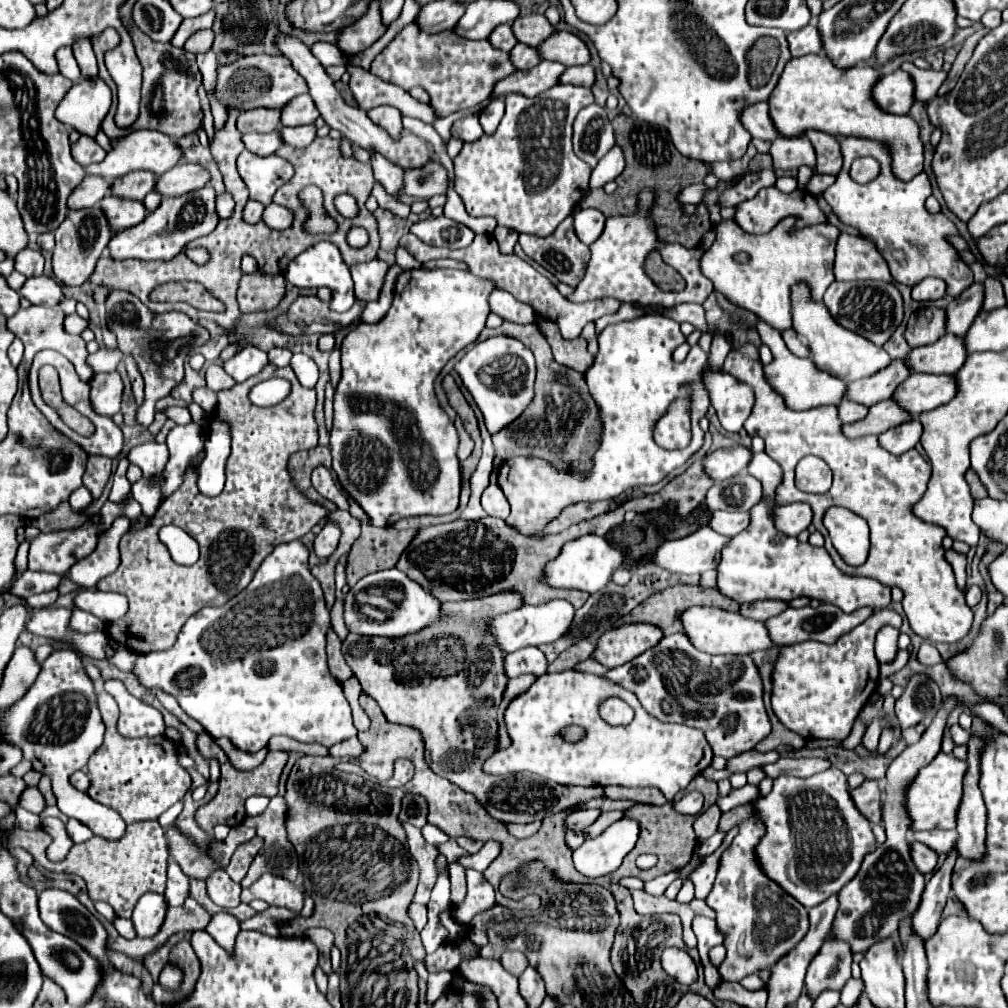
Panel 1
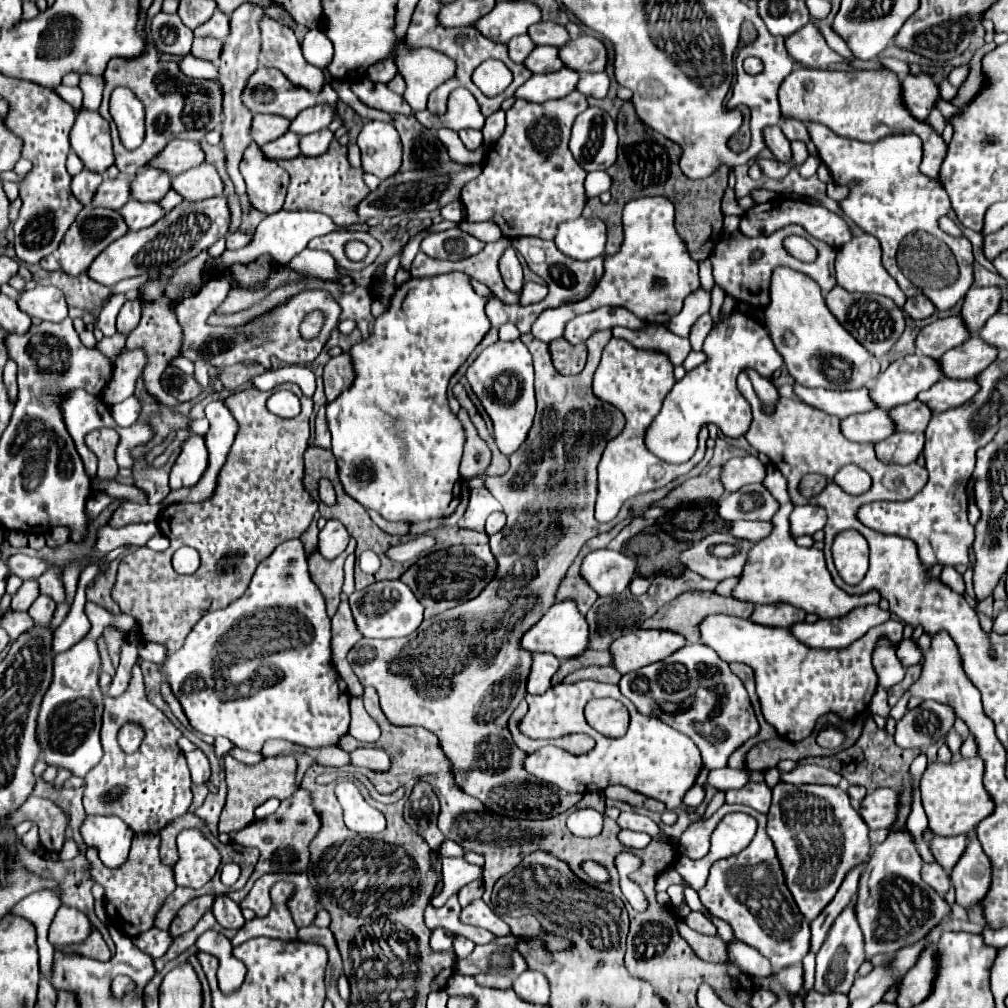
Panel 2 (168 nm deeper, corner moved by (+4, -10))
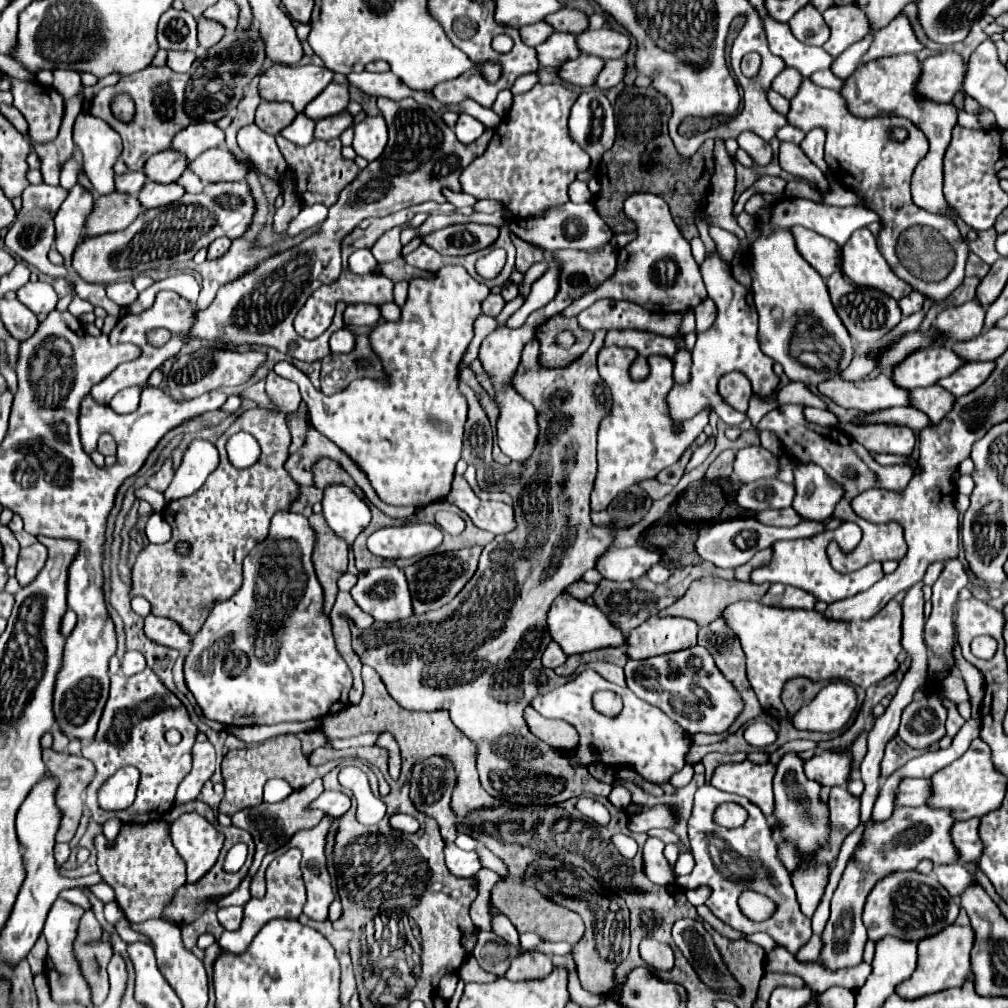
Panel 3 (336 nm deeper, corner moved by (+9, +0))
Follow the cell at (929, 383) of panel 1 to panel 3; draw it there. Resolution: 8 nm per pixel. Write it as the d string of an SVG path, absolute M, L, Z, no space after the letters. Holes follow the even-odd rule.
M967 362L957 372L953 372L953 376L939 380L939 384L943 388L949 388L949 392L953 392L953 396L959 398L973 392L979 384L983 384L993 372L993 368L995 368L993 362Z

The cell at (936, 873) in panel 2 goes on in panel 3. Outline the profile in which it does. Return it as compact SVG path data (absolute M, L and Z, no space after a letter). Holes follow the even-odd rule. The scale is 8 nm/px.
M949 864L945 868L933 868L933 876L945 886L951 896L961 896L969 886L973 886L971 874L961 864Z

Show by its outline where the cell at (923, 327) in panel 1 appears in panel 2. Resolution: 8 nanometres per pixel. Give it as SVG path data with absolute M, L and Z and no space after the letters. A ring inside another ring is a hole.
M948 316L930 322L916 336L916 352L928 358L940 358L946 350L960 346L970 338L966 326L958 316Z

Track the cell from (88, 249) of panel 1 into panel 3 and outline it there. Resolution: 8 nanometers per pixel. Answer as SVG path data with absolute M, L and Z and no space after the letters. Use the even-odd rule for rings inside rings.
M113 192L109 196L101 196L95 200L93 212L83 228L83 236L97 236L103 232L123 230L141 212L143 212L143 206L141 206L139 198L133 194Z

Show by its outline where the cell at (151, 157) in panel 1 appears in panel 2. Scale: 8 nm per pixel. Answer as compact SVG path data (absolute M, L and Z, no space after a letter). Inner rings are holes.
M174 140L152 158L148 168L158 168L168 172L170 176L178 176L194 166L200 166L202 162L204 162L204 152L200 150L198 142Z

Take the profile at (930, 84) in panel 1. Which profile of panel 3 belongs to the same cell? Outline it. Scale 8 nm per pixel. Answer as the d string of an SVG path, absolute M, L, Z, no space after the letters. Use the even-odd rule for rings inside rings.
M809 2L793 20L789 22L793 36L807 46L823 46L829 40L829 27L826 25L821 12Z

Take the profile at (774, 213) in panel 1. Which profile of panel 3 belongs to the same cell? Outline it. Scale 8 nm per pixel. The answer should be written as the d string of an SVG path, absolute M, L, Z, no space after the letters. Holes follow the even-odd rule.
M785 198L781 202L775 204L773 208L773 224L777 224L777 228L791 228L791 226L803 226L809 228L821 236L827 236L831 240L835 240L839 246L843 246L849 236L863 226L869 226L873 222L879 222L879 216L865 208L865 206L825 206L825 204L815 204L811 200L803 200L803 198Z

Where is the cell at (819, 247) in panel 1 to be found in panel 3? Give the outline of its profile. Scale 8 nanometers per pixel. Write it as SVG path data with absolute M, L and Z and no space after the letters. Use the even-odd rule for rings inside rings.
M791 228L797 250L801 256L823 276L829 278L833 272L841 268L841 248L833 244L833 240L819 236L817 232L809 232L805 228Z

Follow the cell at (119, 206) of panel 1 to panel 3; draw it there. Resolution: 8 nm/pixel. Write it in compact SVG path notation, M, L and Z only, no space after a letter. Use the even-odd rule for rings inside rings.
M149 182L145 184L145 188L137 194L137 198L141 200L143 208L159 208L165 204L171 204L175 200L179 200L185 194L185 188L179 184L159 184L159 182Z

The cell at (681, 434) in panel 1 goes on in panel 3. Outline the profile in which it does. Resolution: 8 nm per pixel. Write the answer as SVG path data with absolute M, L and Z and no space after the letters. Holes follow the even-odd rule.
M717 250L705 254L705 260L701 264L701 274L703 274L703 282L707 286L707 294L717 304L719 314L717 314L713 328L697 333L699 338L693 348L691 382L673 386L673 390L669 392L669 410L671 410L673 420L681 422L681 420L687 420L687 416L697 414L697 410L711 406L727 426L739 426L747 418L747 414L729 408L729 404L725 404L721 400L721 396L717 392L717 380L733 370L739 370L745 375L750 375L753 390L760 397L766 398L766 394L771 396L777 390L780 379L773 371L774 361L769 356L765 356L760 349L757 339L758 315L755 312L755 304L753 304L753 292L749 288L741 286L733 278L731 266L719 256ZM737 332L739 332L739 336L737 336Z

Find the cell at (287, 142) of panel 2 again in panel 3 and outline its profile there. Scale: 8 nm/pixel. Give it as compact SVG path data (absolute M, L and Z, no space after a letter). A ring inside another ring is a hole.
M303 112L293 120L293 124L289 124L289 128L285 128L281 134L289 140L291 138L291 142L295 144L309 144L315 136L313 136L313 132L315 132L315 122L311 120L311 118L307 118Z

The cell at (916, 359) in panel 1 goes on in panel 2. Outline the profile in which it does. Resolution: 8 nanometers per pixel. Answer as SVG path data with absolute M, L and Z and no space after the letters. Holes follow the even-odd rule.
M976 334L970 340L966 340L962 346L948 350L938 360L938 364L946 378L968 380L968 378L976 378L996 358L996 354L998 350L982 342L982 338L978 338Z

